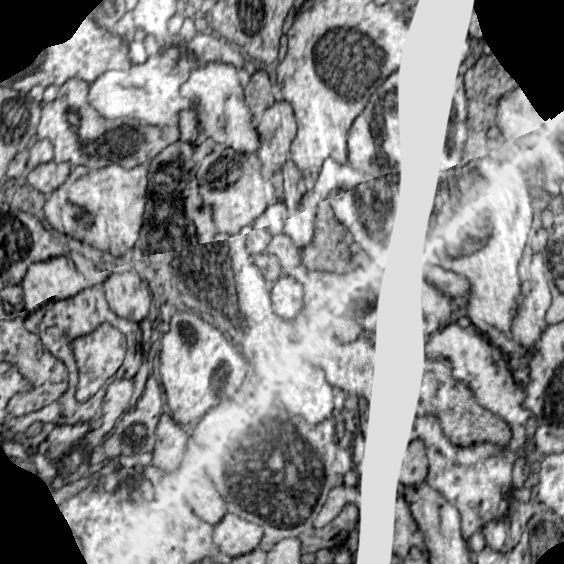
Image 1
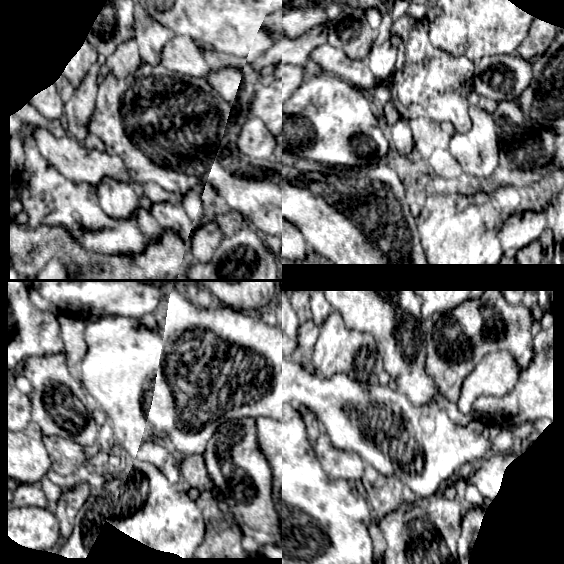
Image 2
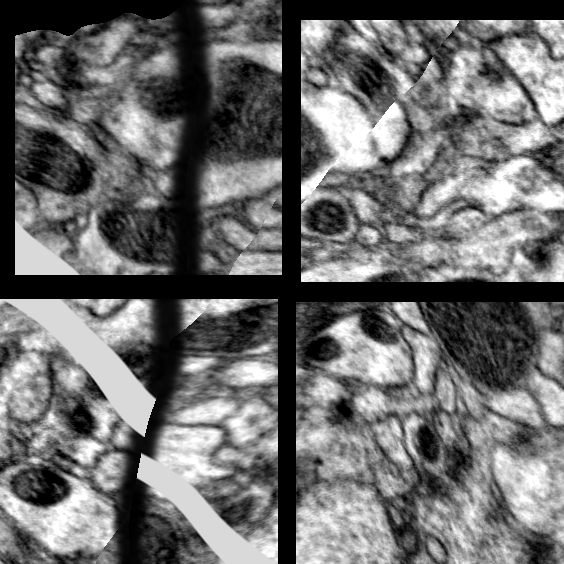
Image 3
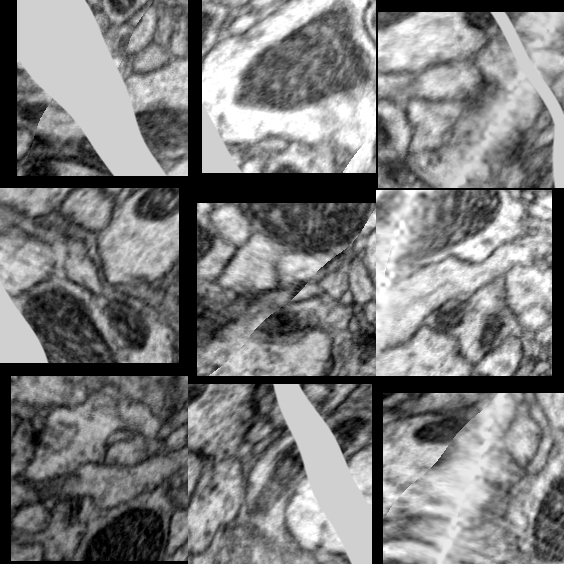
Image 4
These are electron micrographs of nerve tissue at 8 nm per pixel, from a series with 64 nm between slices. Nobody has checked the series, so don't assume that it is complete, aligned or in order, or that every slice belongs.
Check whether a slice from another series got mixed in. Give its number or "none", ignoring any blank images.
none

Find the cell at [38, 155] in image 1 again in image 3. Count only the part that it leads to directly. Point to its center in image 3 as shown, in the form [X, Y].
[83, 450]

